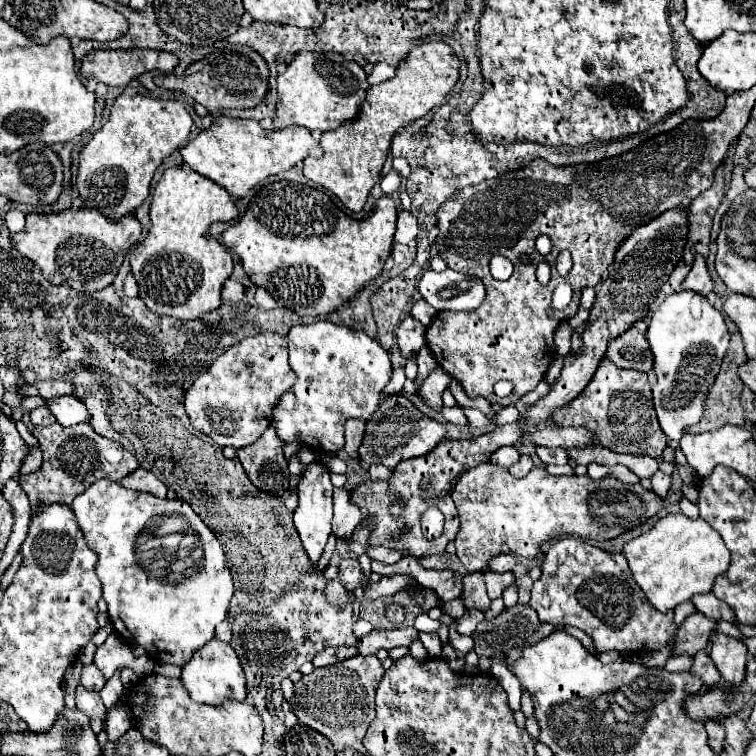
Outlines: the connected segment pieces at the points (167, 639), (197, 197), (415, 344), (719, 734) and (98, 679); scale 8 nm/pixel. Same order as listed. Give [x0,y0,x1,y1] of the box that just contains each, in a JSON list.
[[71,479,235,665],[131,165,237,319],[397,313,425,357],[705,721,725,753],[81,665,105,691]]

